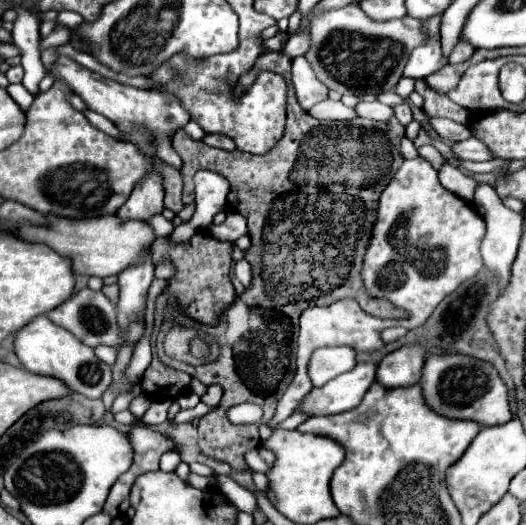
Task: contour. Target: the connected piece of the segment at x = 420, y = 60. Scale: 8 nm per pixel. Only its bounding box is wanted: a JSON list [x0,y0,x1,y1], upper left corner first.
[403,16,447,78]

